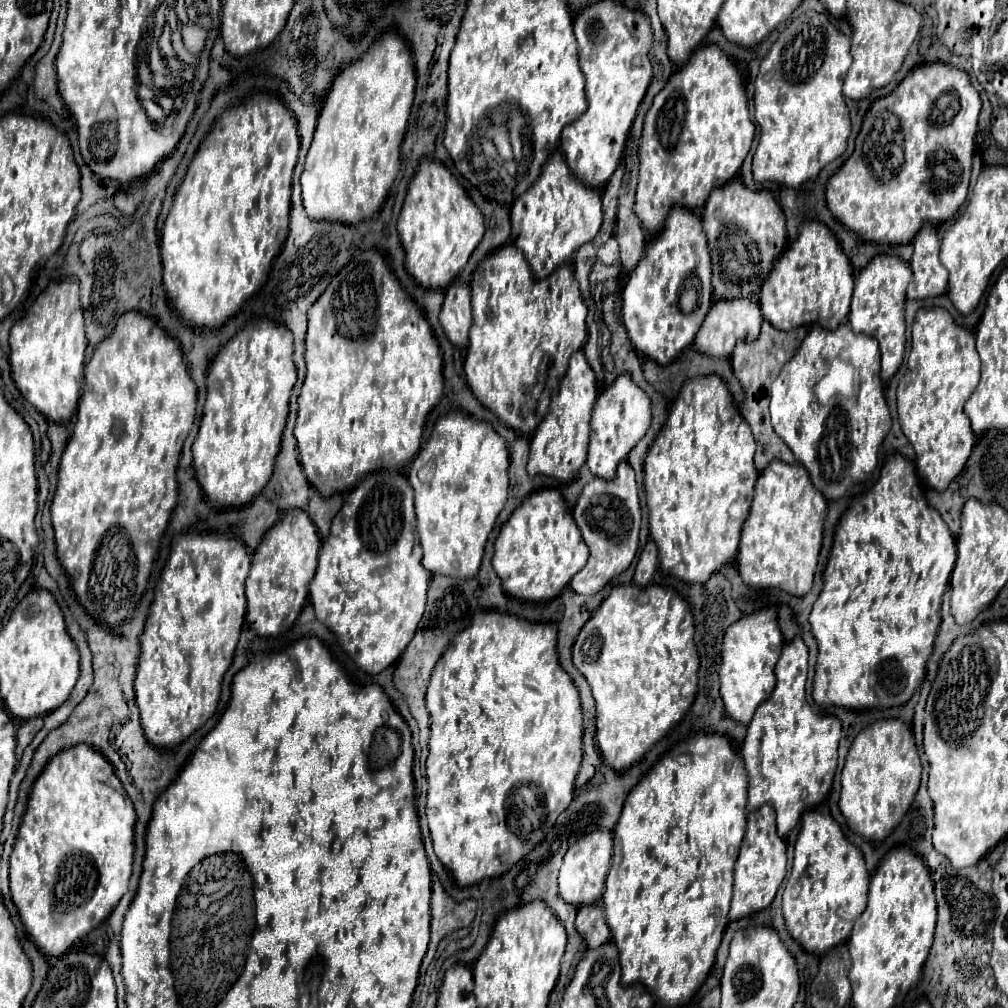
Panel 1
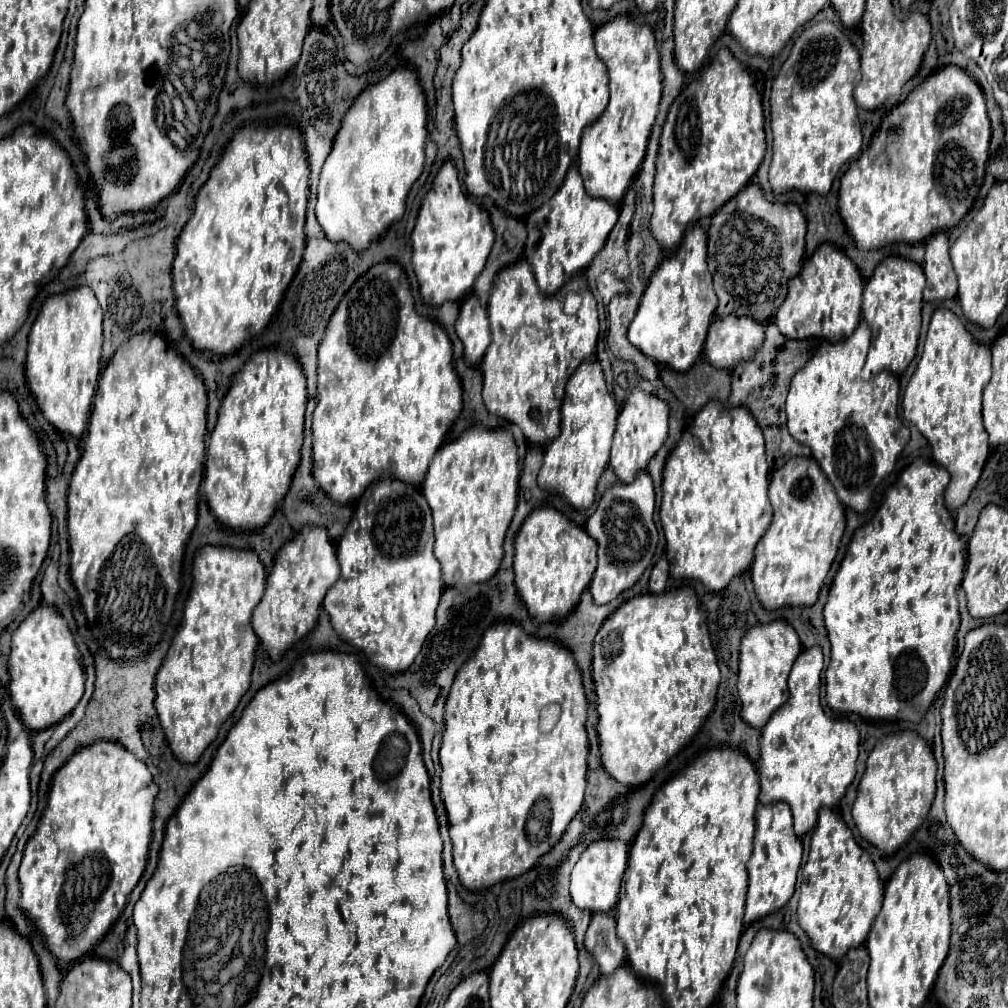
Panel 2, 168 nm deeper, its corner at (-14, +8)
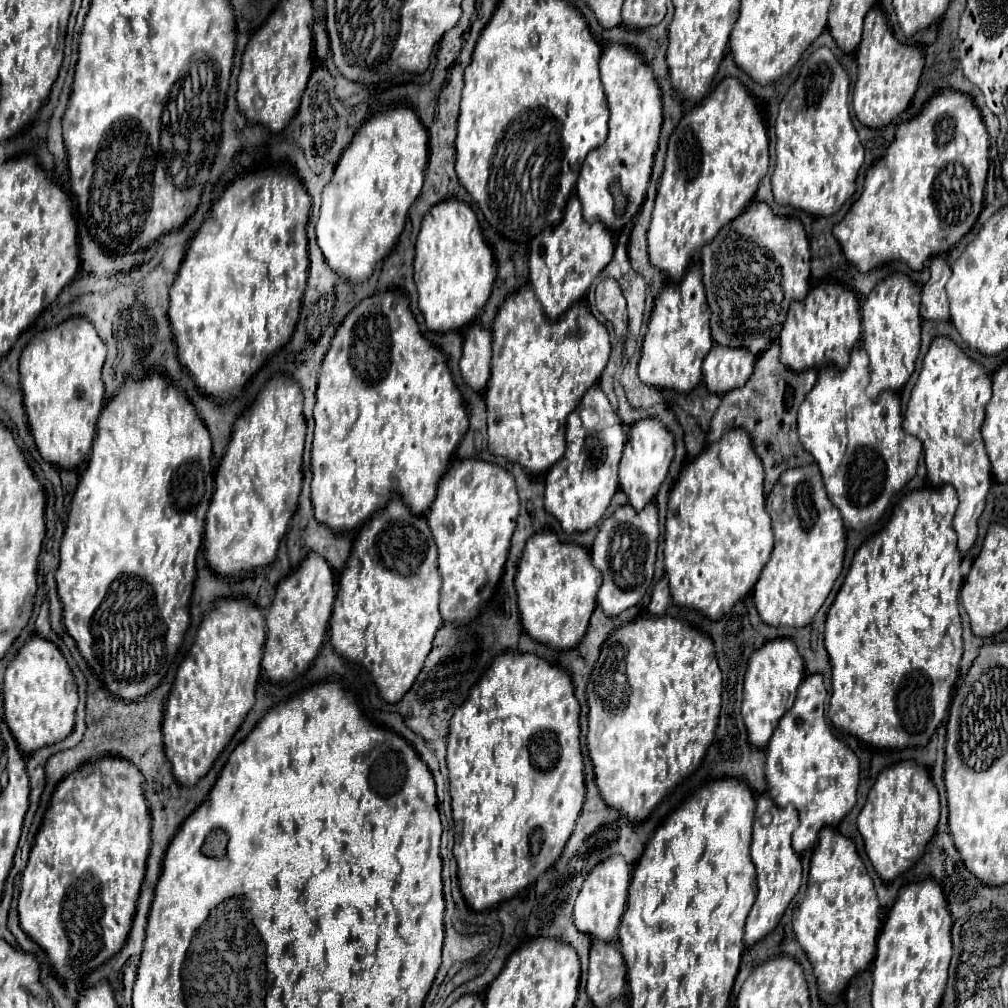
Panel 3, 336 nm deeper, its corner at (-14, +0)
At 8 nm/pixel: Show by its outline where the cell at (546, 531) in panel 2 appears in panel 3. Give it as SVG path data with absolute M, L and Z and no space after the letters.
M536 532L526 542L516 574L518 610L524 632L554 650L576 648L588 630L600 586L602 574L594 568L584 548L564 544L552 532Z

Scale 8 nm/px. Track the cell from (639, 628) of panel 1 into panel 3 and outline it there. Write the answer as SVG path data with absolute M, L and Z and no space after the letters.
M672 616L638 618L620 626L604 642L586 692L590 706L588 750L594 764L596 786L610 808L616 808L628 822L640 824L662 798L698 770L714 738L722 704L722 676L714 646L698 628Z

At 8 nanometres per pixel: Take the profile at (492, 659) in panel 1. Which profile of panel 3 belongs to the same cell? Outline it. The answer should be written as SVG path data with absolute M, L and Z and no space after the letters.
M506 652L500 654L492 664L490 670L486 670L484 678L474 686L470 692L470 698L456 710L452 722L450 722L450 738L448 738L448 770L450 770L450 796L452 796L452 818L454 818L454 858L458 862L458 880L460 890L464 894L466 904L474 912L482 912L486 908L492 908L504 900L514 898L520 890L534 884L536 878L548 870L562 854L570 834L574 832L574 822L582 810L584 804L584 762L580 752L580 726L578 726L578 714L580 706L574 696L574 686L570 682L570 676L546 660L538 658L536 654L520 654L520 652Z

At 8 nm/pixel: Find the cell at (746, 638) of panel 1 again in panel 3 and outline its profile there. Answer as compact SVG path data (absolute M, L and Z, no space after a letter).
M780 638L764 644L750 656L748 670L744 676L744 702L742 718L748 728L748 742L764 750L774 734L780 718L794 706L798 686L804 678L804 664L796 650L796 644L790 638Z

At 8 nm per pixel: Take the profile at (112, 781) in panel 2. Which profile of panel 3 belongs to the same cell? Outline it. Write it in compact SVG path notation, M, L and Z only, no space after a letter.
M100 758L96 762L90 762L90 764L82 766L74 774L68 774L58 784L58 790L52 796L52 804L46 810L42 828L36 836L34 846L32 846L28 866L22 874L22 892L20 892L20 900L18 900L18 912L20 912L22 930L40 948L46 950L46 954L50 958L50 964L60 978L64 978L66 982L84 982L92 970L96 970L98 966L102 966L106 960L110 960L114 954L118 954L122 950L122 946L126 944L126 938L130 934L130 928L132 928L132 918L134 918L134 912L136 912L140 886L142 886L144 872L146 872L148 854L150 854L150 810L148 810L146 796L144 796L142 774L138 774L138 770L134 770L134 766L130 766L130 762L126 762L124 758Z

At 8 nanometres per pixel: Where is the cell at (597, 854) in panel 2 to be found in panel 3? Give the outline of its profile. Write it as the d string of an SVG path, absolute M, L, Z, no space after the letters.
M622 856L606 858L606 862L598 864L590 876L586 878L574 906L574 924L582 934L588 934L602 942L614 942L618 936L620 918L624 914L624 906L628 900L628 886L630 886L630 866L624 862Z

